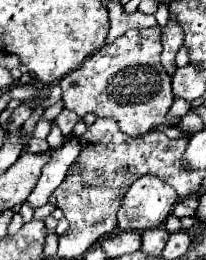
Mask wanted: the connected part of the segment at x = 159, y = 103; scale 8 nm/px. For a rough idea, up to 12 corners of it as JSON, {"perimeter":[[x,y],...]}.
{"perimeter":[[161,28],[131,30],[69,72],[65,108],[143,136],[165,122]]}

